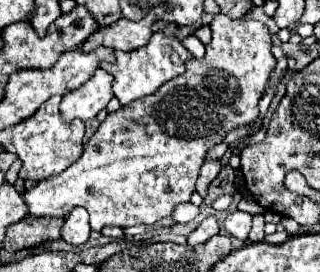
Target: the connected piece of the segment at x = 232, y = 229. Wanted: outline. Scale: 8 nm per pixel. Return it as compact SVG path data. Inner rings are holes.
M234 210L226 216L226 222L224 222L224 228L228 234L240 238L240 240L246 240L248 238L248 232L250 232L250 226L252 226L252 216L248 212L240 212L240 210Z

